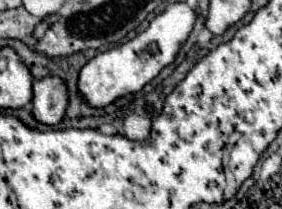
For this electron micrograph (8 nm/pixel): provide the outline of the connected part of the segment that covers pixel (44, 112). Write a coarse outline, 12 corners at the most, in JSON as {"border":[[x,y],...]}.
{"border":[[61,77],[33,83],[33,115],[57,125],[69,105]]}

